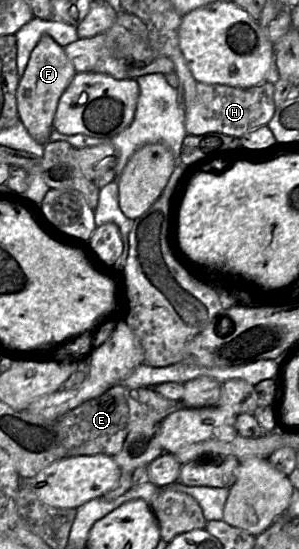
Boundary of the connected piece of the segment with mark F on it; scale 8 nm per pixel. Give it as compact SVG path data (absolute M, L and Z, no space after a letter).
M43 35L31 53L16 94L20 121L37 143L46 145L49 142L58 101L76 73L63 47L51 36Z

